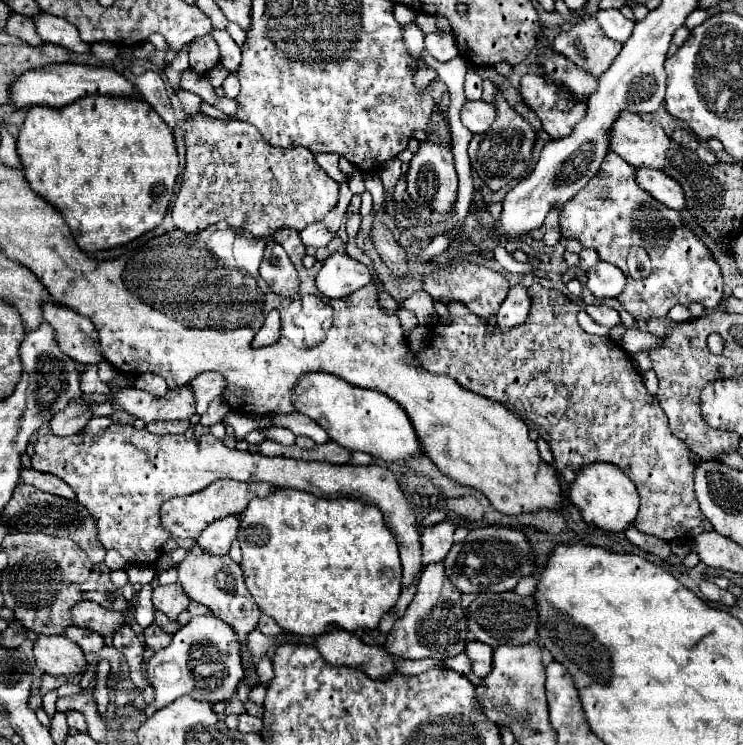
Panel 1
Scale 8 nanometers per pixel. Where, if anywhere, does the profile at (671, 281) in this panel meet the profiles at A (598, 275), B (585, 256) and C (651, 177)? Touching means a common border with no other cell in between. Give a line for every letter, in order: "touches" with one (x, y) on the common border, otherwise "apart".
A: touches (614, 265)
B: touches (594, 251)
C: touches (652, 195)

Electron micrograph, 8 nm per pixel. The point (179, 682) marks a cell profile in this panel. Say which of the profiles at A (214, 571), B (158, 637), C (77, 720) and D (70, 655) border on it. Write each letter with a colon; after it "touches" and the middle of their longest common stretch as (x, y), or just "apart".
A: touches (235, 640)
B: touches (166, 646)
C: apart
D: apart

